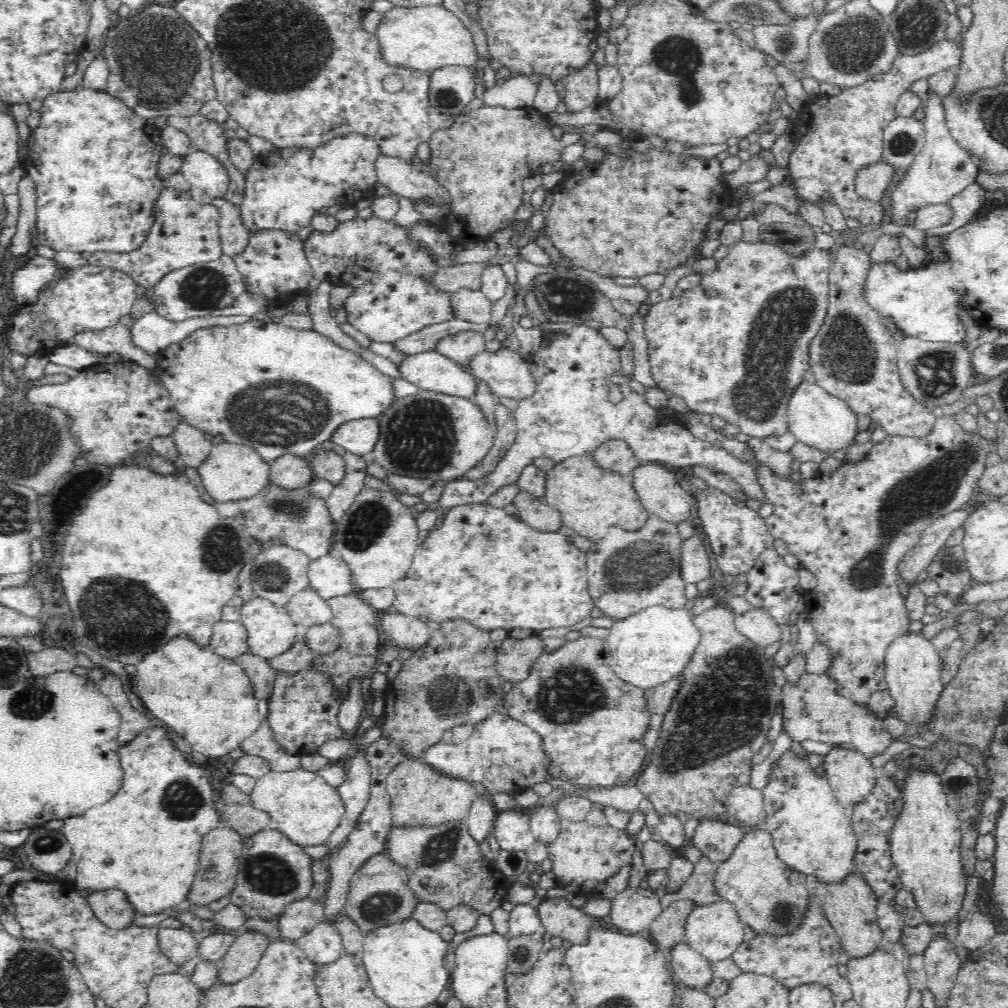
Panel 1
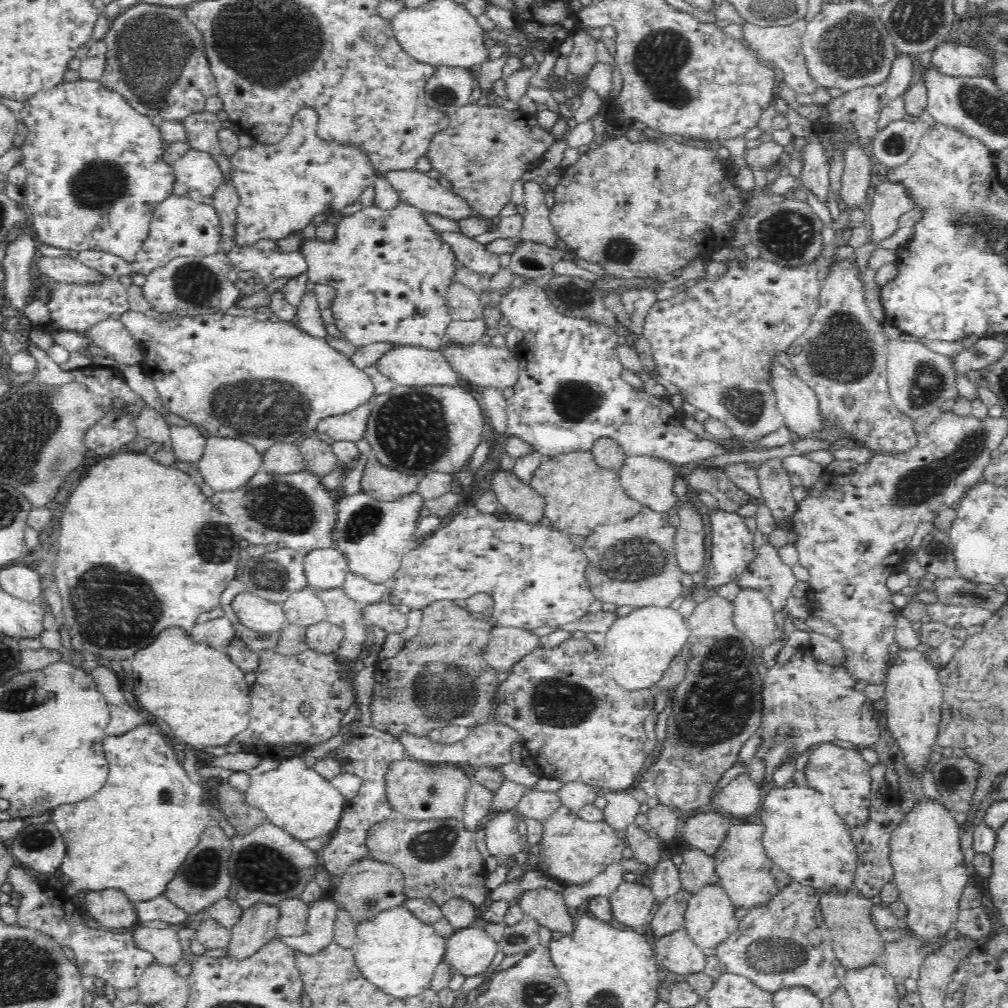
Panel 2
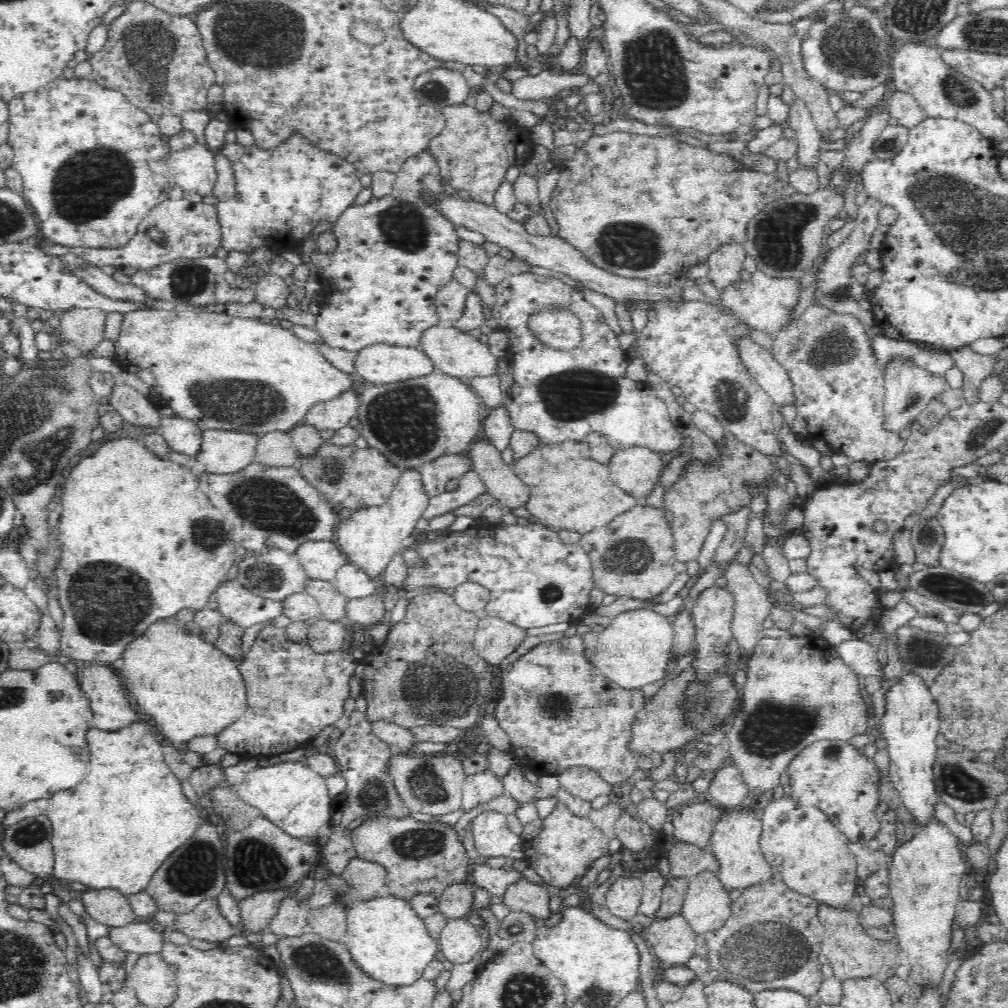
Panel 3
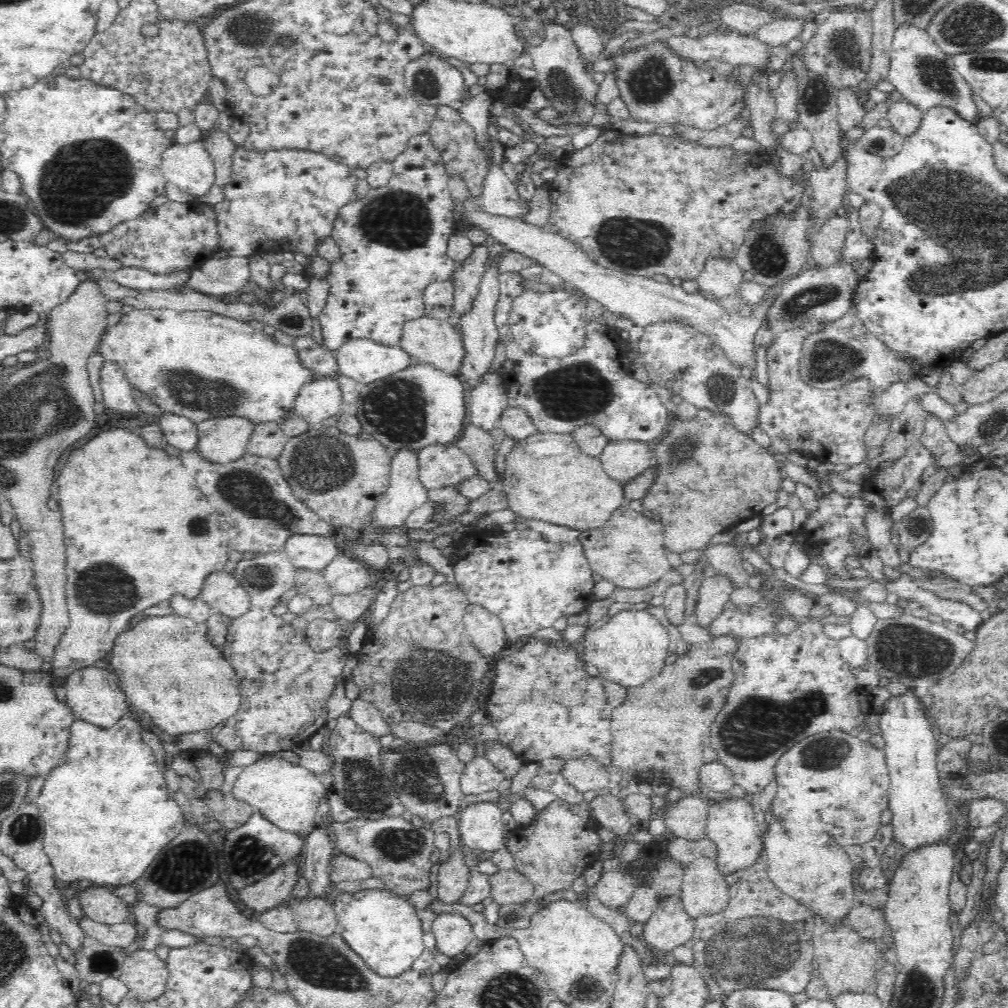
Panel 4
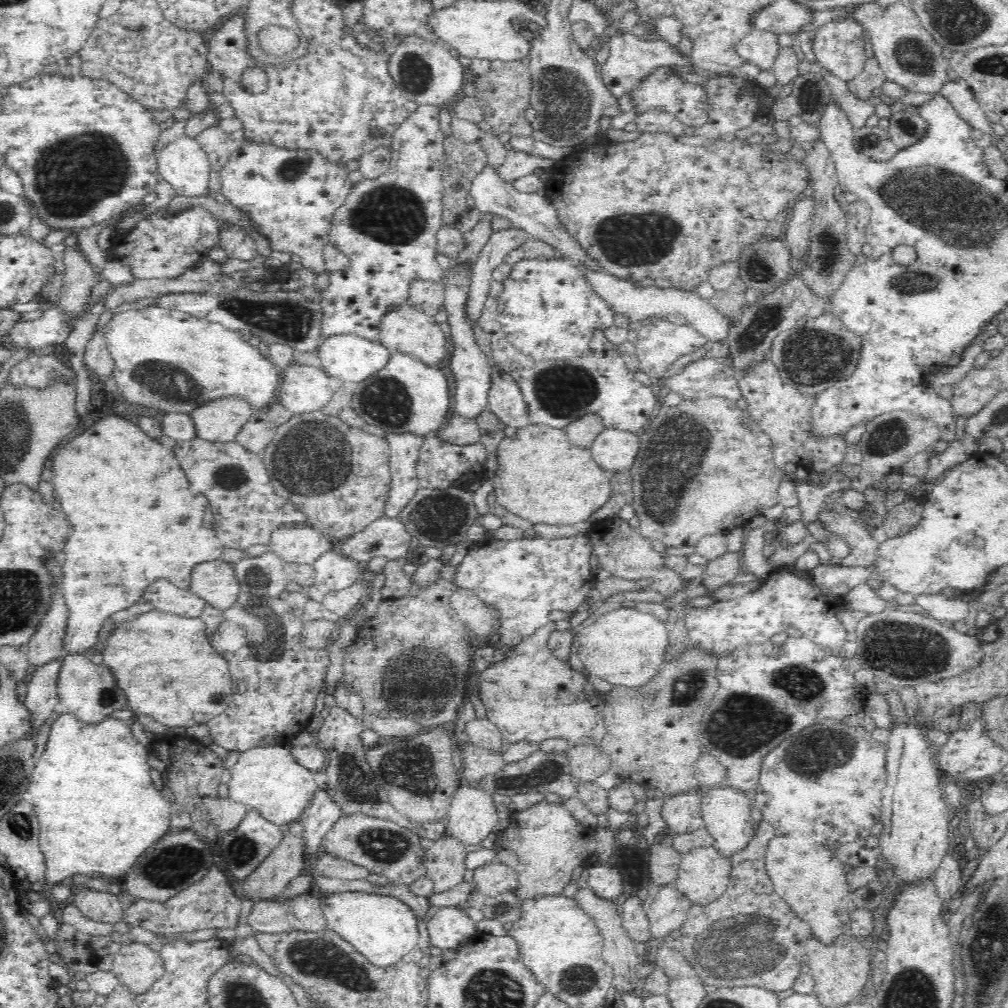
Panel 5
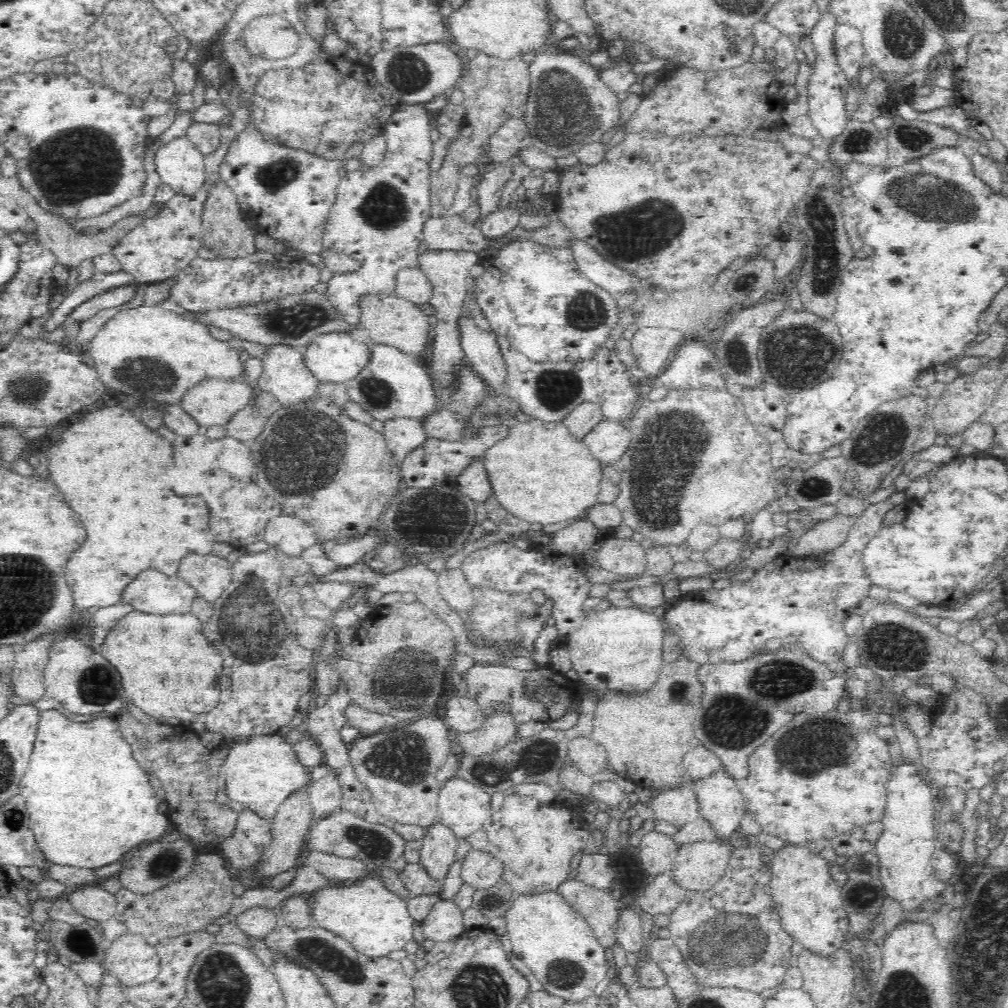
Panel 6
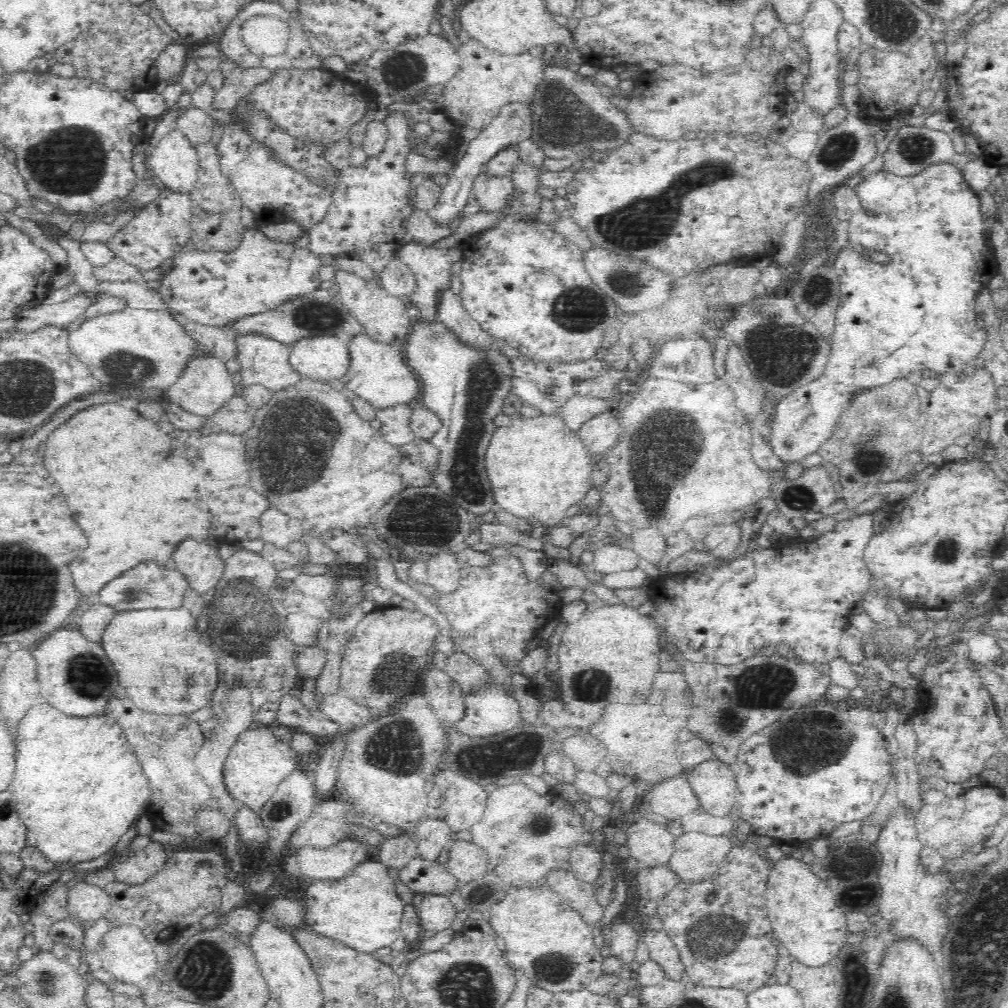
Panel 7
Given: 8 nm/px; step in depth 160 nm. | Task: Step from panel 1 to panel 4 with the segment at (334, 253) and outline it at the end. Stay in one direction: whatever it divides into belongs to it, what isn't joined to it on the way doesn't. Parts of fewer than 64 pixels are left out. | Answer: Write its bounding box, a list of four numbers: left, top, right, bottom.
[317,131,455,352]

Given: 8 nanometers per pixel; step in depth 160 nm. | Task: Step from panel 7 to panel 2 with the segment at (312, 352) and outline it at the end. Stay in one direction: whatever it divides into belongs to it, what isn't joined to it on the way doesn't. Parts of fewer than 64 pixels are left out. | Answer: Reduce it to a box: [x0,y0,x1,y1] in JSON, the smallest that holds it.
[377,346,463,386]

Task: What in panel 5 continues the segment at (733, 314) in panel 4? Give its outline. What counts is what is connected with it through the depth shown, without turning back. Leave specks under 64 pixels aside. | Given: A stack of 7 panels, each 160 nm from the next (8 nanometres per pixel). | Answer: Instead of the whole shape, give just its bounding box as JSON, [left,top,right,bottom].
[583,270,732,342]

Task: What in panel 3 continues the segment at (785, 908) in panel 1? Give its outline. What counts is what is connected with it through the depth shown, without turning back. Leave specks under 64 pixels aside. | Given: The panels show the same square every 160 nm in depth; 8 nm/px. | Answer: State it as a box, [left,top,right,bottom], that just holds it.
[709,806,773,891]

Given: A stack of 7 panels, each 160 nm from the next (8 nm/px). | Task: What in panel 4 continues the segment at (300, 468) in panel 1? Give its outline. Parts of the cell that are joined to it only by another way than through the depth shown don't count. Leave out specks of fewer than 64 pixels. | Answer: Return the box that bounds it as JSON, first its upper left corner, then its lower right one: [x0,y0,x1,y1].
[245,420,288,460]

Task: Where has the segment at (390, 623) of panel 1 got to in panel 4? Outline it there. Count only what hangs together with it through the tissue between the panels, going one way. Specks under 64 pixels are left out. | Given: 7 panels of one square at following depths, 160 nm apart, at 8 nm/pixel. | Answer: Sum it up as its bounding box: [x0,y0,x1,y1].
[329,586,376,624]

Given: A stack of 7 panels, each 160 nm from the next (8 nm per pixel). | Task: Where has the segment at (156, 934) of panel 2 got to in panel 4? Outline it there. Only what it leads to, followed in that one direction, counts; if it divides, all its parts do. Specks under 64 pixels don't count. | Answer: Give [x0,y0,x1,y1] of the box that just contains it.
[77,915,142,948]

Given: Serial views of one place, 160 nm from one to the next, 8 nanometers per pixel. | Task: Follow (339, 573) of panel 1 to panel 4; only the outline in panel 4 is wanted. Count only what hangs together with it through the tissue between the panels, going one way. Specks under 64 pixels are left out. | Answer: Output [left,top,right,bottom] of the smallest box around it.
[284,533,341,572]

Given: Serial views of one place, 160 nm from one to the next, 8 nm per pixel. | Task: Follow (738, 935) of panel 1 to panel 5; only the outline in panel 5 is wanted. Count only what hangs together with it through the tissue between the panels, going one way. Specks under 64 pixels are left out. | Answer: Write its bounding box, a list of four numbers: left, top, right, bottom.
[675,846,730,905]

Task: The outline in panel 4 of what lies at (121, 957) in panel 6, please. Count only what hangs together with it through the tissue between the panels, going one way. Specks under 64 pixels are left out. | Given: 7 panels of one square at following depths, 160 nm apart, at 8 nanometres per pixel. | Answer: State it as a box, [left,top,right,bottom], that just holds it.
[119,950,169,1002]

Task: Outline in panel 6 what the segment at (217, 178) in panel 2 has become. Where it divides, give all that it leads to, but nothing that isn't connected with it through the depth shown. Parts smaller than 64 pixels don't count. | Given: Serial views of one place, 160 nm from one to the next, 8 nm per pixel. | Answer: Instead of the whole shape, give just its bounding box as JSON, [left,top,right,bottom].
[154,137,206,196]

